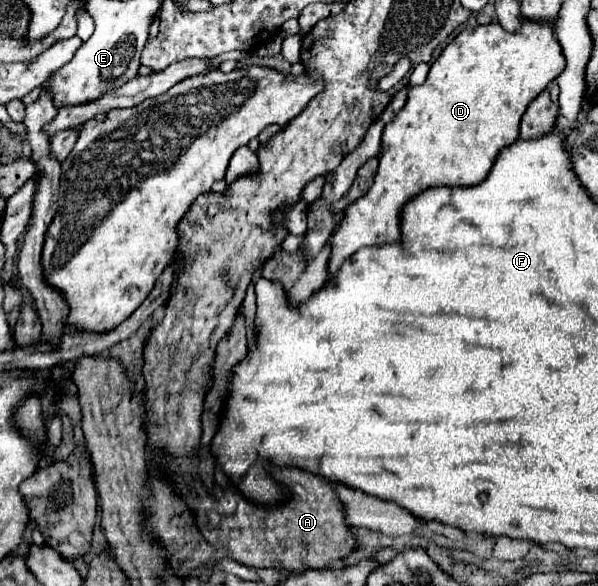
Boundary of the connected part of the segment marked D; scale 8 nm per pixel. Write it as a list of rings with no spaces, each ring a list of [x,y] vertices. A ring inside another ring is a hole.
[[[524,18],[522,28],[516,34],[506,32],[500,24],[464,28],[430,66],[426,82],[410,90],[406,106],[396,114],[394,122],[384,128],[380,148],[382,158],[374,184],[344,210],[330,240],[332,252],[328,260],[328,280],[334,278],[342,262],[362,246],[402,242],[402,208],[420,192],[438,186],[476,186],[486,180],[500,150],[518,138],[520,116],[526,106],[564,70],[564,64],[552,26],[542,26]]]

